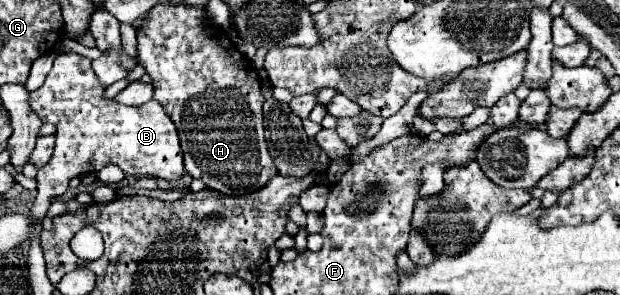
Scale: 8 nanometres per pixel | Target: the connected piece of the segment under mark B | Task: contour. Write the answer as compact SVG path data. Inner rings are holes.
M60 54L54 60L54 66L50 74L46 76L46 82L34 90L28 98L32 112L40 116L42 122L50 122L56 126L56 146L50 162L38 170L38 194L46 198L58 198L64 196L68 190L68 182L76 176L98 172L106 164L116 164L122 168L126 176L150 176L150 178L164 178L164 180L178 180L184 174L184 162L182 162L182 148L178 140L178 130L170 116L162 110L162 106L152 100L150 104L142 106L124 106L120 102L114 102L104 96L104 86L96 80L96 74L92 72L92 64L88 58L82 58L78 54Z

